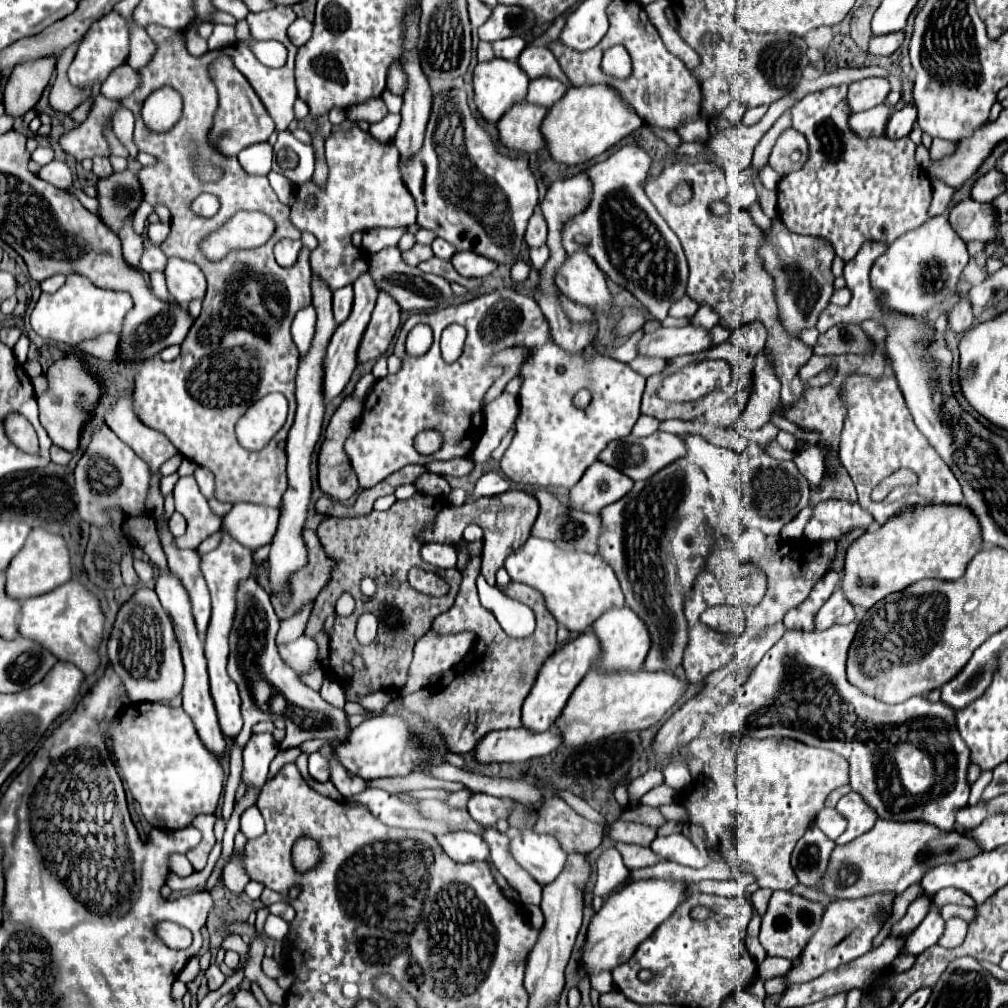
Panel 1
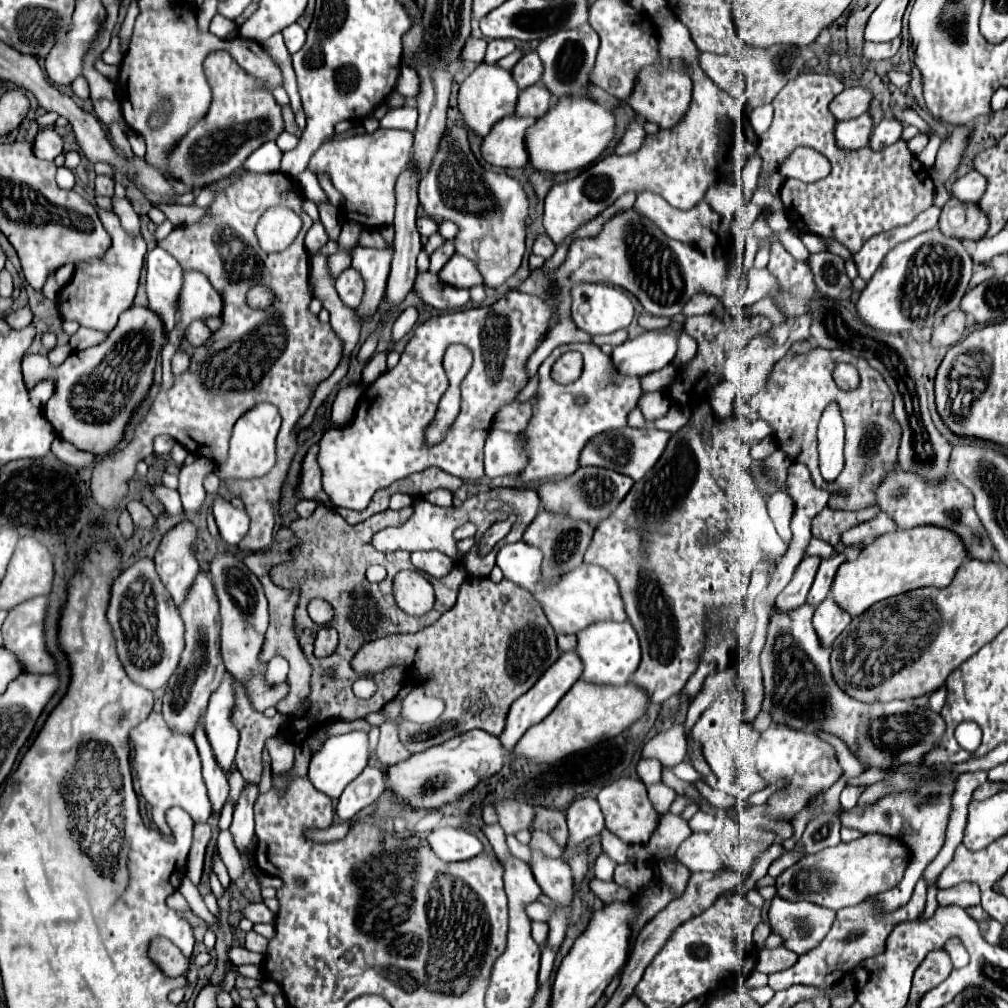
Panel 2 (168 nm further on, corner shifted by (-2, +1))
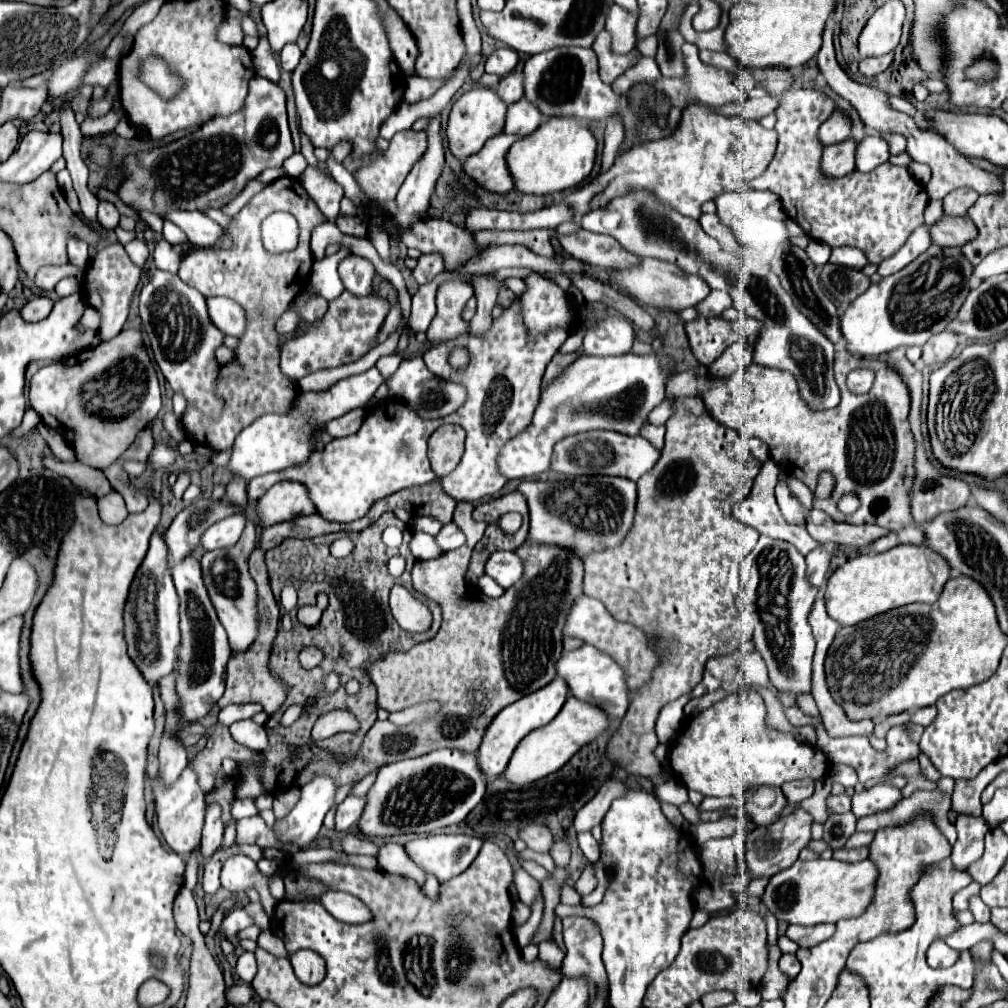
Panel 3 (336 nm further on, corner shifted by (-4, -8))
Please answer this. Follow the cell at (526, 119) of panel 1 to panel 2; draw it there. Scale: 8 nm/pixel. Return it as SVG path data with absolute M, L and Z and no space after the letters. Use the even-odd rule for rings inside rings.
M520 115L498 121L482 141L484 159L496 167L524 167L528 163L526 131L534 123L534 117Z

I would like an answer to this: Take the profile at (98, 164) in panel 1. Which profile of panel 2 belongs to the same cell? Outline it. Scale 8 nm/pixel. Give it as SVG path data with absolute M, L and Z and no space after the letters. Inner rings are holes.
M98 175L96 177L96 195L112 197L112 193L114 193L114 179L108 175Z

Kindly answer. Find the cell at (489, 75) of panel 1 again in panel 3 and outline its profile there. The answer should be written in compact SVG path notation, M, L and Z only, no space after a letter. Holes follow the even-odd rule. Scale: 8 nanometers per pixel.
M474 86L470 92L462 94L448 116L448 126L446 126L446 138L448 138L448 148L450 152L458 158L464 160L472 154L476 154L484 142L504 130L504 118L506 118L506 104L498 98L498 94L490 88L484 86Z

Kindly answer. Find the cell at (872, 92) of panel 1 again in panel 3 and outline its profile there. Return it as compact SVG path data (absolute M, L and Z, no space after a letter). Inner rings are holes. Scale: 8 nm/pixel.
M834 112L820 128L818 128L818 140L822 146L840 144L850 138L850 120L844 112Z

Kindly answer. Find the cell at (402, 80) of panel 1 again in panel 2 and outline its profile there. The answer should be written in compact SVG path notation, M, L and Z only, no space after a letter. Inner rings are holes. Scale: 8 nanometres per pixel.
M402 67L400 69L400 77L398 77L398 83L396 83L396 91L400 95L404 95L406 99L414 101L420 93L420 77L414 69L410 67Z

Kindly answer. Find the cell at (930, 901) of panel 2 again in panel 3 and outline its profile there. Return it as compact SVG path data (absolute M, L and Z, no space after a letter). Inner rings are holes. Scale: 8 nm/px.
M960 814L956 820L958 840L952 848L952 862L958 870L964 870L970 862L976 862L984 852L984 834L988 826L984 826L984 818Z

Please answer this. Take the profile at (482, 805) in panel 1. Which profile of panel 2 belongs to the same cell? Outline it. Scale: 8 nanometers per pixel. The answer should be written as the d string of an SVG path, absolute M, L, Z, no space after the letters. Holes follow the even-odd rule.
M502 799L494 805L498 823L506 833L516 833L520 829L530 829L530 823L534 819L534 809L526 801L514 801L514 799Z

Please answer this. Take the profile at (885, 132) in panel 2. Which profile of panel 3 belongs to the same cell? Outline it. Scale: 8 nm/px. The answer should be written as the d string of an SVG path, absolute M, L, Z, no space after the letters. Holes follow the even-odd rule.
M866 136L856 146L856 170L872 172L876 166L888 160L888 144L880 136Z

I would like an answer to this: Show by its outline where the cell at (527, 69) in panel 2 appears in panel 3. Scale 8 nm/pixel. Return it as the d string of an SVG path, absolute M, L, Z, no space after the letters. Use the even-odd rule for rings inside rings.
M512 72L508 76L504 76L496 88L496 94L500 94L500 98L506 104L514 104L516 100L520 100L524 96L524 88L522 88L522 72Z

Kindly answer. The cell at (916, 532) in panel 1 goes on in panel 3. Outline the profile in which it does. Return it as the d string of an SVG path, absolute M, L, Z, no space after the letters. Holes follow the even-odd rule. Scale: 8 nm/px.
M896 546L882 554L860 554L830 574L824 596L826 610L842 626L852 626L906 604L934 604L948 578L948 562L928 546Z

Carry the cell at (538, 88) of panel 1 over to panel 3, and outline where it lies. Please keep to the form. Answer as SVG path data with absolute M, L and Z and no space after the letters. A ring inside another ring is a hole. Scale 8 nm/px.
M522 98L522 100L518 100L518 102L508 106L504 132L506 134L528 136L528 134L532 134L540 126L542 120L544 120L544 116L540 114L540 110L532 102Z

